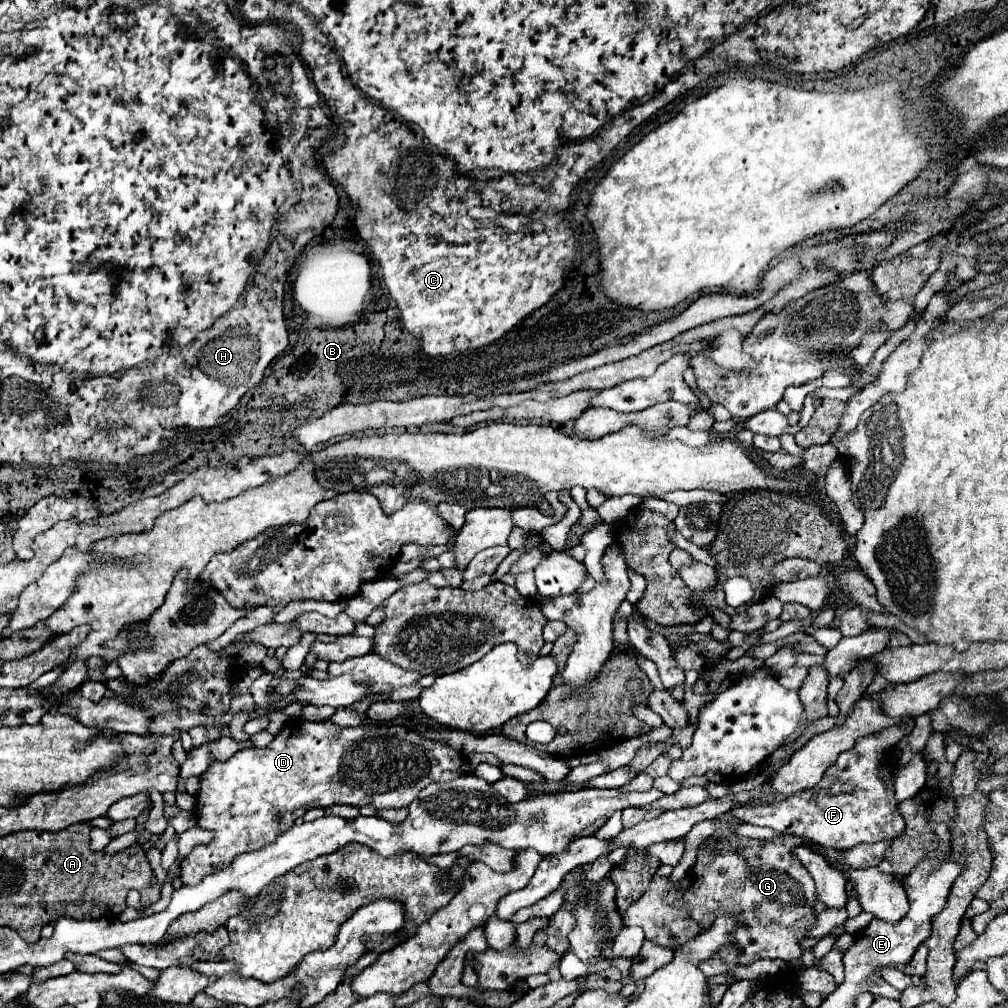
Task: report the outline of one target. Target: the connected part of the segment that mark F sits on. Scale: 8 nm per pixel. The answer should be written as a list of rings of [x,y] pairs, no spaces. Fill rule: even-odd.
[[[910,717],[900,725],[884,729],[882,733],[858,739],[856,745],[844,751],[838,757],[838,761],[824,773],[822,781],[816,785],[818,793],[814,789],[806,789],[802,793],[790,795],[784,803],[772,803],[772,807],[734,807],[732,813],[750,825],[770,827],[778,833],[800,835],[814,845],[836,851],[850,849],[858,843],[876,843],[892,839],[904,831],[904,819],[898,811],[898,799],[894,797],[892,781],[884,777],[882,767],[888,765],[890,745],[894,747],[896,753],[898,741],[906,737],[912,729],[914,729],[914,719]],[[834,781],[852,783],[854,791],[840,795],[824,795],[824,787],[830,787]]]

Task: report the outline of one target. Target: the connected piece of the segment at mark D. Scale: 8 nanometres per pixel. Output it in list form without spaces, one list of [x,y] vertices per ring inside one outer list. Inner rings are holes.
[[[290,719],[284,729],[276,735],[276,739],[264,747],[250,747],[250,749],[242,749],[238,753],[234,753],[228,761],[212,761],[208,771],[200,775],[200,793],[198,793],[198,803],[196,803],[196,821],[202,829],[208,829],[214,833],[214,839],[208,845],[198,845],[192,849],[192,853],[182,861],[182,871],[180,871],[180,879],[182,885],[196,885],[200,883],[200,879],[204,879],[204,875],[210,875],[212,871],[220,871],[220,867],[228,867],[228,863],[232,863],[232,859],[236,859],[236,855],[242,855],[244,851],[256,851],[256,847],[266,847],[268,843],[272,843],[272,839],[276,839],[276,835],[282,835],[284,831],[288,831],[288,827],[294,825],[294,821],[298,817],[302,817],[308,809],[312,807],[330,807],[330,805],[354,805],[354,807],[364,807],[364,805],[372,805],[376,809],[400,809],[400,807],[408,807],[412,803],[412,799],[418,797],[420,789],[424,789],[426,785],[434,783],[434,781],[450,781],[454,777],[460,775],[460,767],[464,763],[464,757],[460,751],[450,749],[444,743],[434,743],[424,739],[422,735],[406,729],[404,725],[396,725],[396,723],[382,723],[382,725],[374,725],[374,723],[362,723],[358,727],[340,727],[334,725],[332,721],[304,721],[304,719]]]

